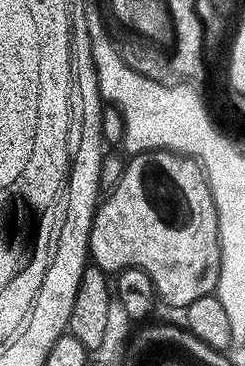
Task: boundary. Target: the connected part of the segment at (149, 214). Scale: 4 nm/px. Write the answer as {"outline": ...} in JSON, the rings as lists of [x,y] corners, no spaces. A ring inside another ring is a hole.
{"outline":[[[153,149],[150,153],[134,154],[126,162],[120,182],[117,183],[114,190],[102,198],[101,204],[98,206],[92,223],[89,257],[108,275],[118,275],[125,269],[143,269],[151,277],[158,300],[160,302],[163,300],[165,304],[172,305],[179,311],[186,310],[187,306],[193,304],[195,300],[210,294],[216,288],[219,279],[219,224],[217,223],[217,207],[213,203],[211,194],[211,185],[207,182],[207,174],[204,173],[203,166],[194,157],[173,153],[170,149]]]}

